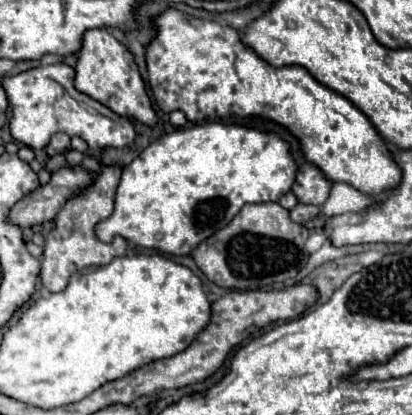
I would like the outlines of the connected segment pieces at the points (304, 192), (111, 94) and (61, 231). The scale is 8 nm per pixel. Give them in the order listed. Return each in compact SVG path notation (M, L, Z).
M304 162L296 170L296 180L294 180L292 192L296 194L298 202L302 202L302 204L322 206L330 194L330 182L314 164Z
M94 28L86 30L82 36L82 48L78 50L76 60L76 80L74 86L78 92L86 92L90 98L106 104L112 112L140 120L144 124L156 124L156 114L152 110L150 98L146 94L146 86L134 64L132 54L106 30Z
M76 150L66 152L66 162L68 162L68 166L86 164L86 168L92 172L98 172L98 176L90 188L86 188L82 194L78 194L66 202L66 206L60 210L60 214L54 220L54 228L46 236L42 268L40 268L40 282L50 292L64 290L66 282L70 280L70 274L74 274L74 270L82 270L86 266L102 266L106 262L112 262L116 256L126 254L124 238L114 238L110 244L104 244L94 236L94 226L102 218L108 218L114 210L114 196L116 196L116 188L118 188L118 180L120 180L120 168L104 166L100 160L86 158L84 154L80 154Z

